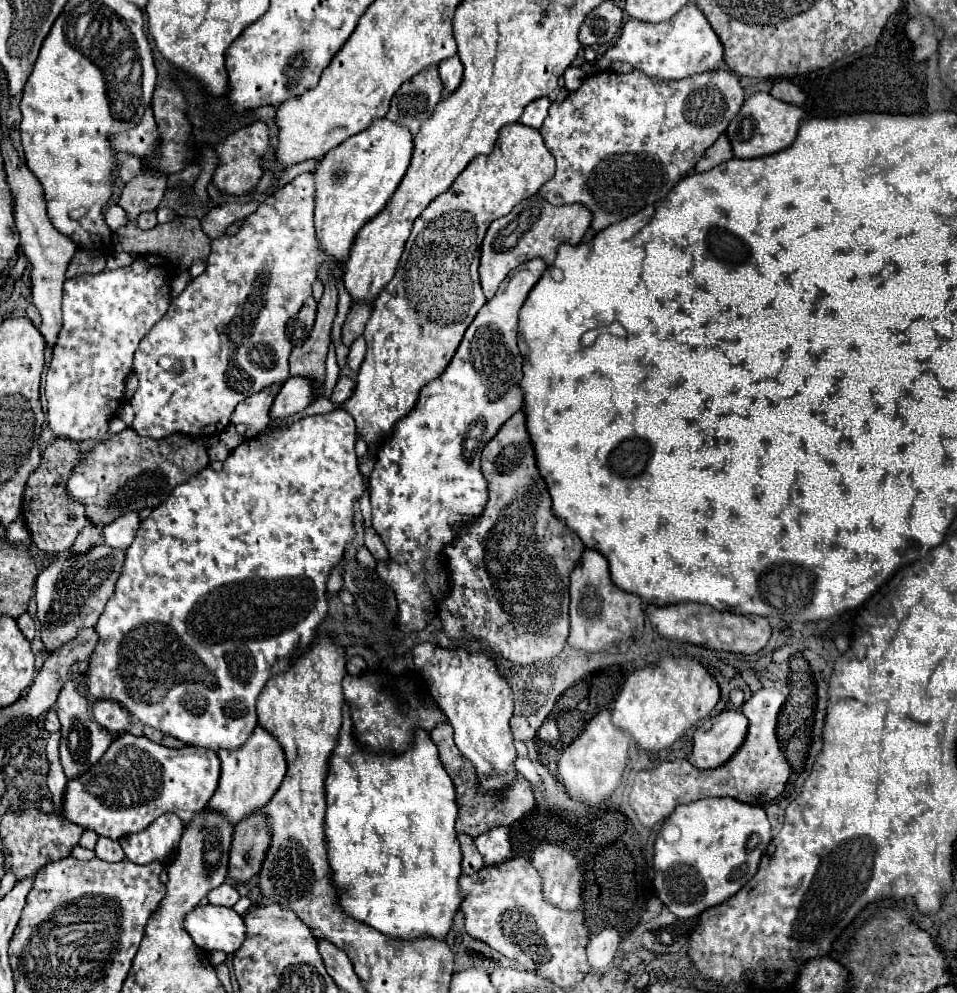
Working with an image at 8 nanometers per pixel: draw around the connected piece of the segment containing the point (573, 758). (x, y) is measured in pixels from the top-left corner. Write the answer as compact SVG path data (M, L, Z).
M601 710L597 716L593 716L583 734L563 752L559 760L559 774L571 800L581 804L583 808L589 808L609 798L621 782L621 774L629 758L629 746L631 734L611 722L611 710Z

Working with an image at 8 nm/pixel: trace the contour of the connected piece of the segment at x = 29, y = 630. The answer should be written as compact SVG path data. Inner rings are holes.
M23 614L23 616L17 620L17 624L19 624L21 632L25 634L25 638L31 642L31 640L35 638L35 622L33 622L33 618L31 618L29 614Z

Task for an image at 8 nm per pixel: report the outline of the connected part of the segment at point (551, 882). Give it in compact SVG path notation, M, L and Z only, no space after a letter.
M539 844L531 856L543 878L543 896L561 910L575 910L581 902L581 864L565 848Z

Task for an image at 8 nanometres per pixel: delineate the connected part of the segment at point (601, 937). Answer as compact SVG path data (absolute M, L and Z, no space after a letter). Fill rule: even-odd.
M605 928L601 934L595 934L591 936L589 944L587 944L587 958L589 958L589 964L593 968L605 968L615 952L617 952L617 946L619 946L619 934L615 928Z

